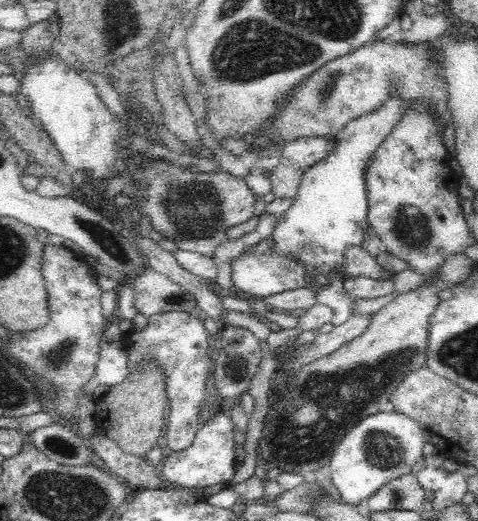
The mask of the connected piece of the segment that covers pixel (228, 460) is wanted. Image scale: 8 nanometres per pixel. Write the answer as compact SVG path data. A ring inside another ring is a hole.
M221 412L213 413L208 420L200 425L195 438L187 448L171 451L163 457L159 467L160 476L170 482L173 487L195 490L230 481L236 472L234 470L236 455L232 449L234 445L232 431L234 429L236 429L234 422L229 415Z

